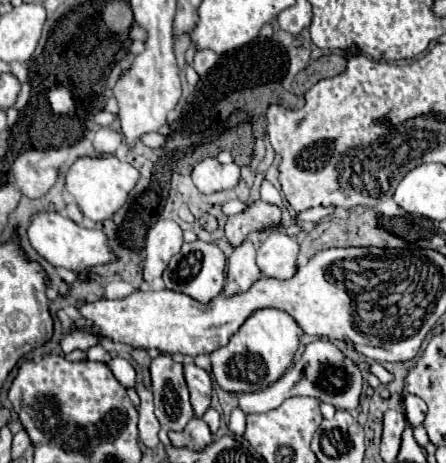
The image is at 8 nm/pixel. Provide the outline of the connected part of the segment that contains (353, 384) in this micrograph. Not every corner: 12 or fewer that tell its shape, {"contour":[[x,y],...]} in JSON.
{"contour":[[328,339],[306,345],[274,391],[240,395],[266,413],[288,397],[360,405],[362,371]]}

